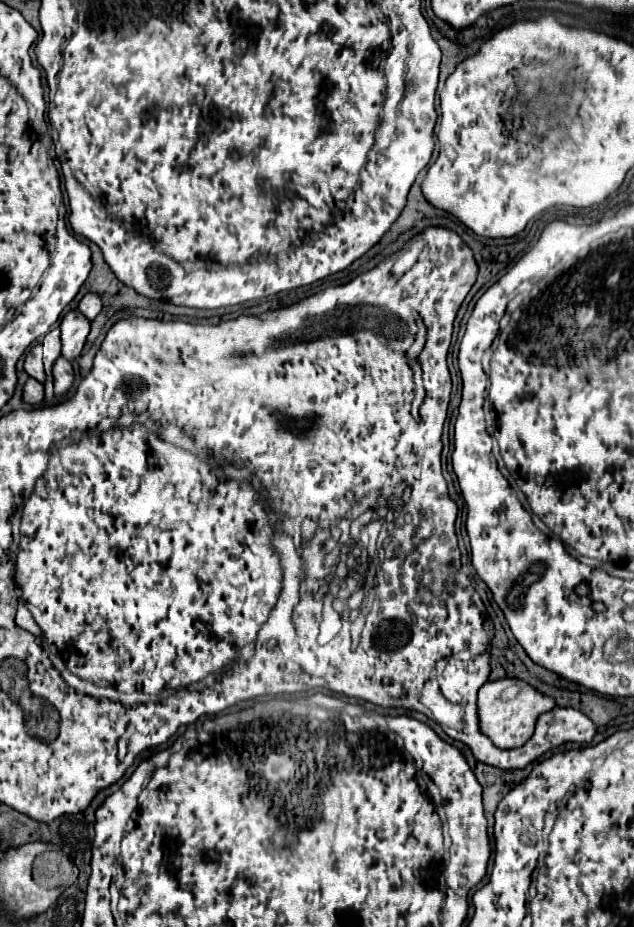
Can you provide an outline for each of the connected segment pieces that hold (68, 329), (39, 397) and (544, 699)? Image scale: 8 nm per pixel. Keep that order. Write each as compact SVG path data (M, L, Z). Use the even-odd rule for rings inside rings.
M78 310L68 312L60 322L62 332L62 356L66 360L76 360L82 354L82 348L86 344L86 336L90 332L90 320L82 316Z
M28 378L28 382L24 384L22 400L24 400L24 404L38 406L38 404L44 400L44 386L42 386L38 380L32 380L32 378Z
M502 678L502 680L486 682L478 692L478 716L480 716L482 732L498 748L524 746L534 732L534 722L538 720L538 716L552 710L554 706L556 706L554 698L538 692L534 686L518 678Z

